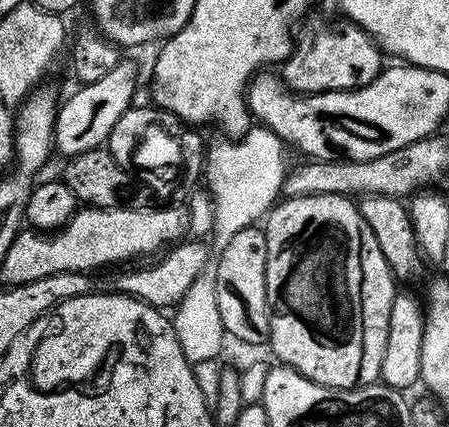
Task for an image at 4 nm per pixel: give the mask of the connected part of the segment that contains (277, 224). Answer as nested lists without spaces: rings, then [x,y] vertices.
[[[322,192],[316,196],[288,196],[280,199],[265,217],[267,233],[267,265],[265,266],[265,286],[267,287],[267,307],[271,310],[271,335],[269,349],[280,365],[287,365],[293,371],[300,372],[305,378],[323,387],[357,388],[364,384],[374,384],[381,377],[381,362],[385,358],[385,342],[389,336],[389,310],[397,295],[396,277],[373,238],[373,230],[363,221],[354,199],[335,196],[331,192]]]

